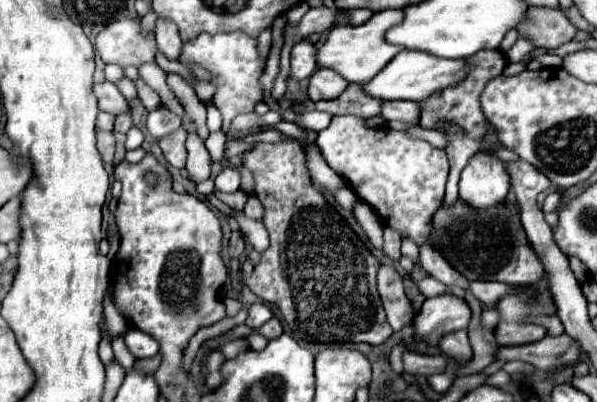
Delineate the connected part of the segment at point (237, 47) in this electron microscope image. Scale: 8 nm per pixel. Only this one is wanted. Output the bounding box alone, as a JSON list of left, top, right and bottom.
[178,31,264,133]

